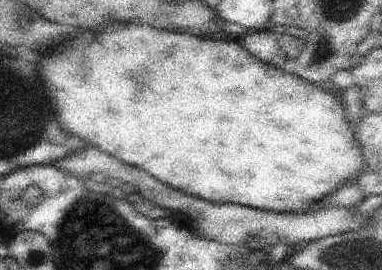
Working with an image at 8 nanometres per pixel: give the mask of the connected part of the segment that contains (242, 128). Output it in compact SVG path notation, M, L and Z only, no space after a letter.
M112 23L102 31L84 31L72 41L66 41L60 49L52 53L44 53L40 59L40 77L44 81L44 89L48 89L48 97L52 101L54 117L58 123L72 135L90 143L90 147L100 149L114 159L138 167L162 181L164 185L178 189L186 195L210 201L210 203L234 203L250 209L270 211L270 213L306 213L314 205L322 203L328 195L336 193L346 185L356 185L360 173L364 171L366 161L354 131L354 113L344 107L336 91L324 91L320 85L304 81L296 75L284 73L284 69L276 69L266 65L242 49L242 45L232 41L216 41L210 37L194 37L188 33L170 33L162 29L154 29L148 25L122 25Z

